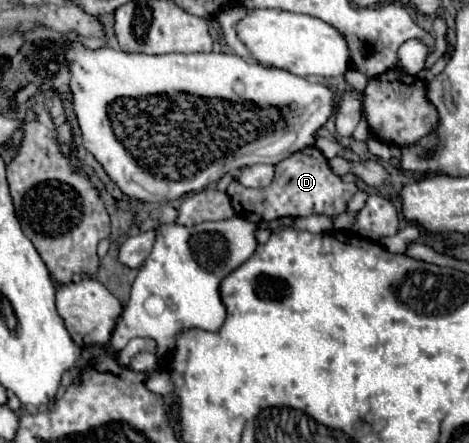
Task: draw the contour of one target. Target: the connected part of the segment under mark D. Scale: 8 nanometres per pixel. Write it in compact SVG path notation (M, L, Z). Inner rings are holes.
M309 145L277 163L275 179L267 189L243 187L237 179L233 179L227 187L227 195L231 199L235 215L243 215L247 219L255 217L255 221L271 221L275 217L307 217L313 213L337 217L347 209L347 203L355 193L357 185L343 183L341 177L331 171L327 157L315 145Z

